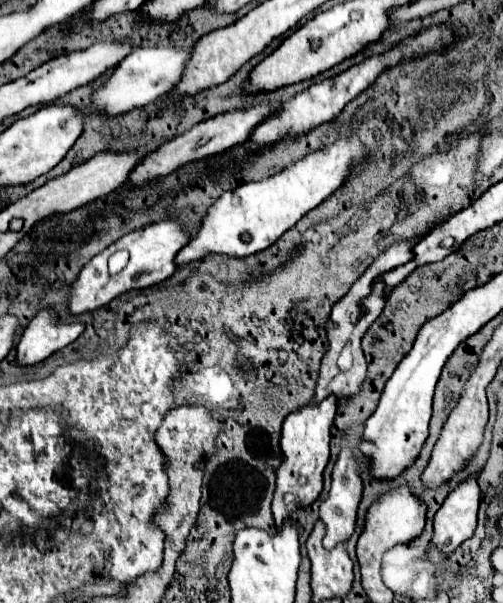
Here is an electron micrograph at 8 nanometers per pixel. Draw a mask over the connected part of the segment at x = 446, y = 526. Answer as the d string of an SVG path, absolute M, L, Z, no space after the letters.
M476 477L460 483L434 515L432 543L450 555L460 543L470 539L476 529L480 487Z

